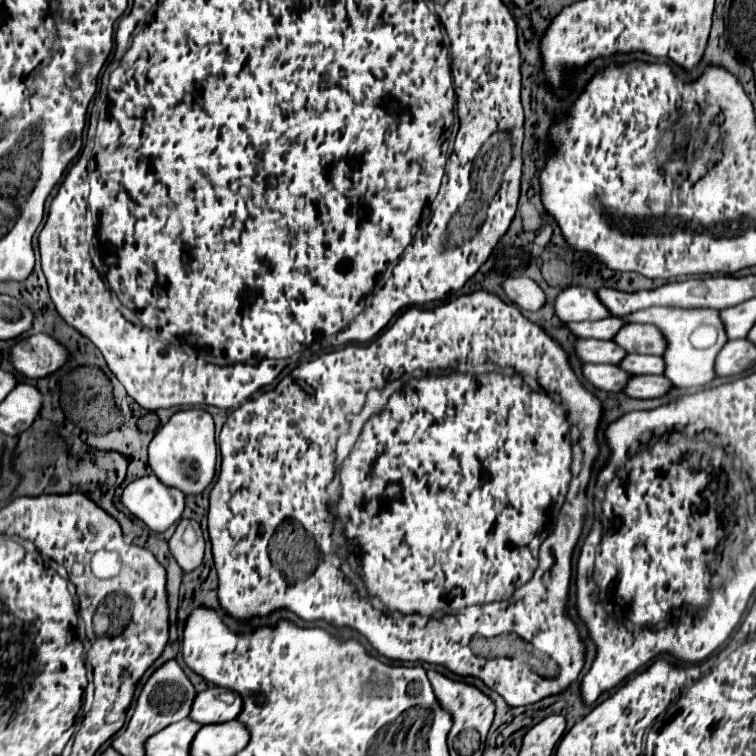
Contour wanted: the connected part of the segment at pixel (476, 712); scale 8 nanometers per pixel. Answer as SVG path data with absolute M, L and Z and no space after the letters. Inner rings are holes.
M435 670L427 672L433 692L439 704L451 712L453 728L449 732L449 744L455 736L467 728L475 728L479 734L487 734L493 718L495 718L495 704L493 700L481 692L477 686L467 684L463 680L447 678Z

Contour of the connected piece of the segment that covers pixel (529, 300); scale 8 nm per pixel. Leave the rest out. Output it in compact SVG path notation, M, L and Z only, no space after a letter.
M507 278L501 284L505 296L509 298L509 302L513 302L515 306L523 308L523 310L539 310L545 304L545 294L543 290L529 278Z

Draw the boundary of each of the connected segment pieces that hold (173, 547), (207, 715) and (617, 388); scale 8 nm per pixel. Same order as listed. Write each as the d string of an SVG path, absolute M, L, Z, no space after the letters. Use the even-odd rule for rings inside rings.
M179 520L175 534L169 540L169 552L177 560L183 574L193 572L203 562L205 540L199 524L195 520ZM189 532L193 538L189 538Z
M209 688L195 696L195 702L191 706L189 718L199 724L221 724L235 720L241 712L241 698L237 696L233 704L225 704L217 696L221 694L221 688Z
M583 364L581 372L589 384L605 392L621 392L621 384L629 380L627 372L621 372L621 368L615 368L611 364Z

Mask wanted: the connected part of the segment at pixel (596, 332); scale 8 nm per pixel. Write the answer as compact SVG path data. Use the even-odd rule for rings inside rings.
M609 316L605 320L597 320L597 322L569 322L565 324L569 328L569 332L577 338L597 338L597 340L611 340L613 332L617 332L617 328L621 328L621 320Z

